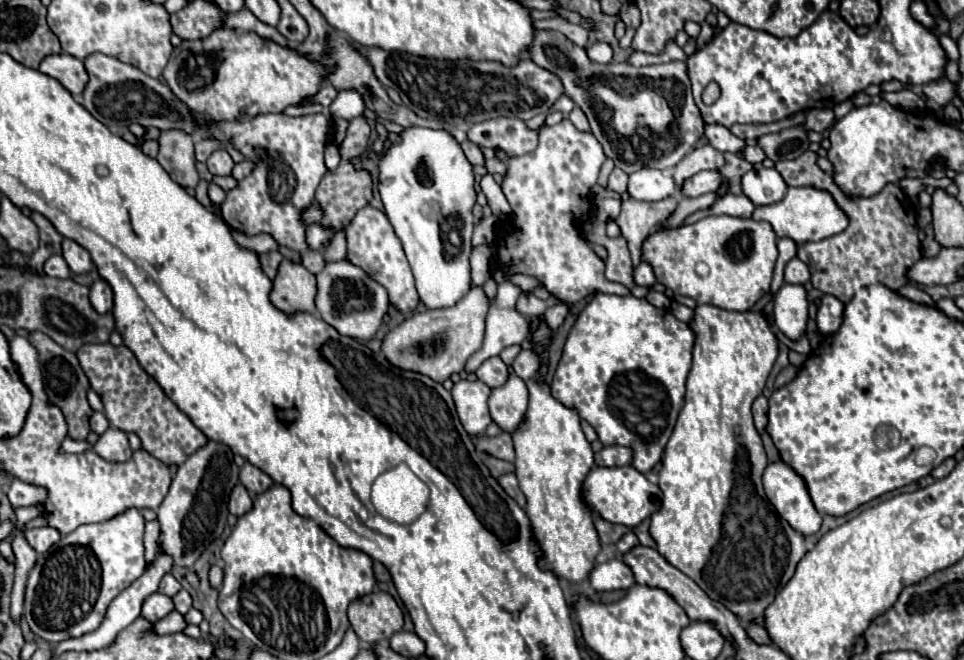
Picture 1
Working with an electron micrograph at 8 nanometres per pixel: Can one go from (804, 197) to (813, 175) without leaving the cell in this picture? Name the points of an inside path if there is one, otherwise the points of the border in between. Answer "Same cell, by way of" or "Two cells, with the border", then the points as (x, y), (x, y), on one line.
Two cells, with the border (788, 187), (810, 186), (813, 188), (820, 188), (821, 190), (830, 192), (833, 195), (835, 202), (839, 204), (842, 210)

